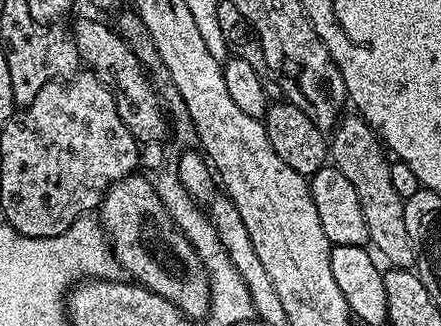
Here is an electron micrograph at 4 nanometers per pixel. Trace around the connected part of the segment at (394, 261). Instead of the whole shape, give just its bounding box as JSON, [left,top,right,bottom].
[329,115,415,269]

